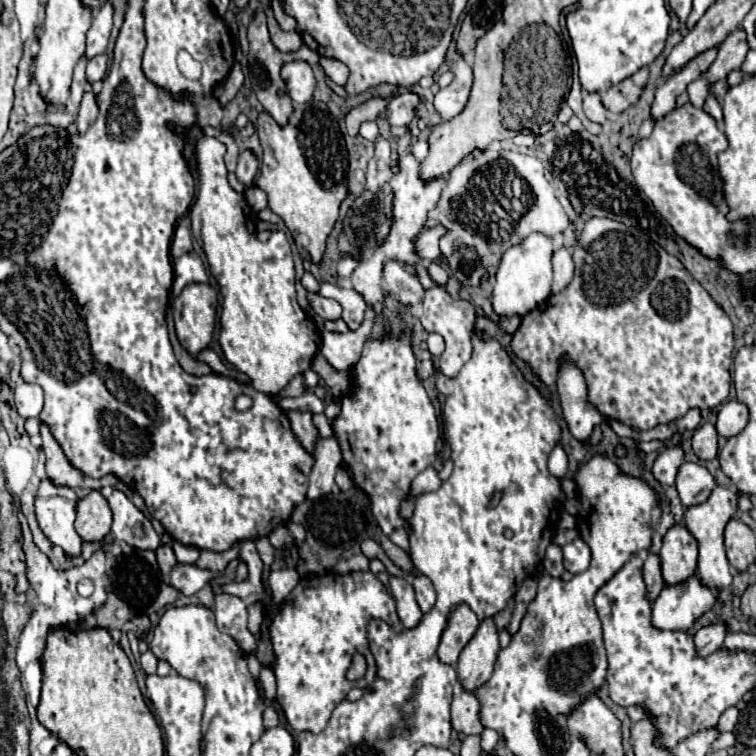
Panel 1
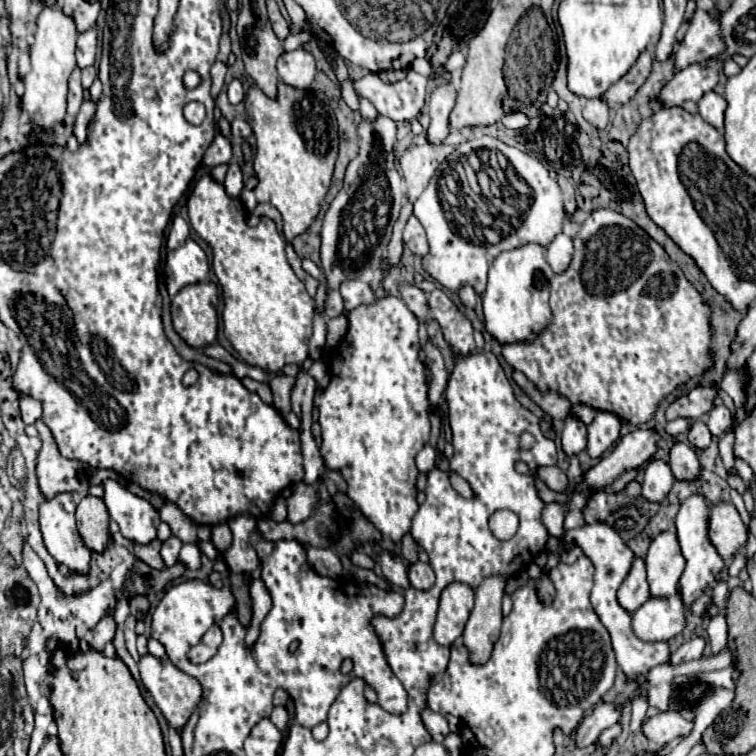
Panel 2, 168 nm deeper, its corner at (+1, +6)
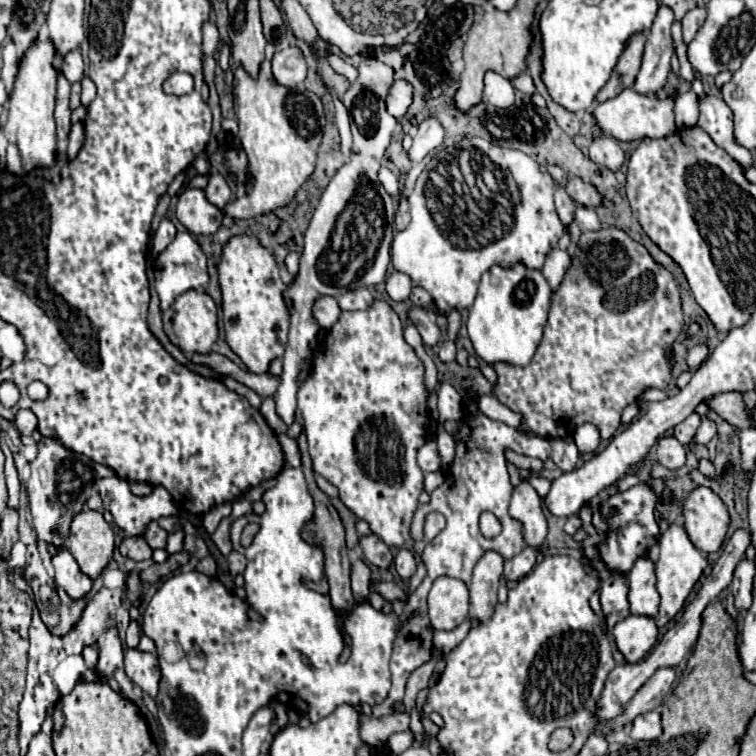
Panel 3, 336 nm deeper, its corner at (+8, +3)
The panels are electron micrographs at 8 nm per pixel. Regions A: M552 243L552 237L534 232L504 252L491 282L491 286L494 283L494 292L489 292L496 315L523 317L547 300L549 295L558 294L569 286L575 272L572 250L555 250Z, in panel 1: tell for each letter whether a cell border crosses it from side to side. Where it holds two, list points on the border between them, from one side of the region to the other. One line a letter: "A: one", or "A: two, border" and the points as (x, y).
A: two, border (555, 250), (551, 256), (551, 294)

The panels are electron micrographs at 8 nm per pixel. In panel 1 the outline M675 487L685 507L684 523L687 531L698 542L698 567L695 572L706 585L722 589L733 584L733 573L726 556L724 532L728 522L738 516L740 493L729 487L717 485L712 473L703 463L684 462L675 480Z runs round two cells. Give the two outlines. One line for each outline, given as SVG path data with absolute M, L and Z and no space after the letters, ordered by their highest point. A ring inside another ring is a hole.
M685 461L678 469L675 485L682 505L688 509L706 502L717 482L712 477L712 473L703 466L703 463L694 464Z
M716 485L706 502L685 509L686 529L698 542L698 567L695 574L706 586L722 589L733 584L732 569L726 556L724 532L728 522L740 512L739 501L739 491Z

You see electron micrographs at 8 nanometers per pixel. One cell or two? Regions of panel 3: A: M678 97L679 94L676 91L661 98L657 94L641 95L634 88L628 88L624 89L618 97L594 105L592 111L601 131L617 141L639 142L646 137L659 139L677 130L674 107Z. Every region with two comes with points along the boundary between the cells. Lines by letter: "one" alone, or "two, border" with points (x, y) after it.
A: one

